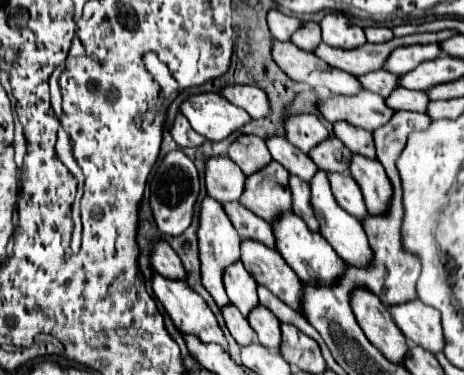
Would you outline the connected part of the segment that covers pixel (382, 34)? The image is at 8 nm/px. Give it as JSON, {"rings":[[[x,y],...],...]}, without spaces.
{"rings":[[[373,26],[373,28],[365,28],[365,36],[367,36],[367,42],[387,42],[393,36],[391,28],[387,26]]]}

